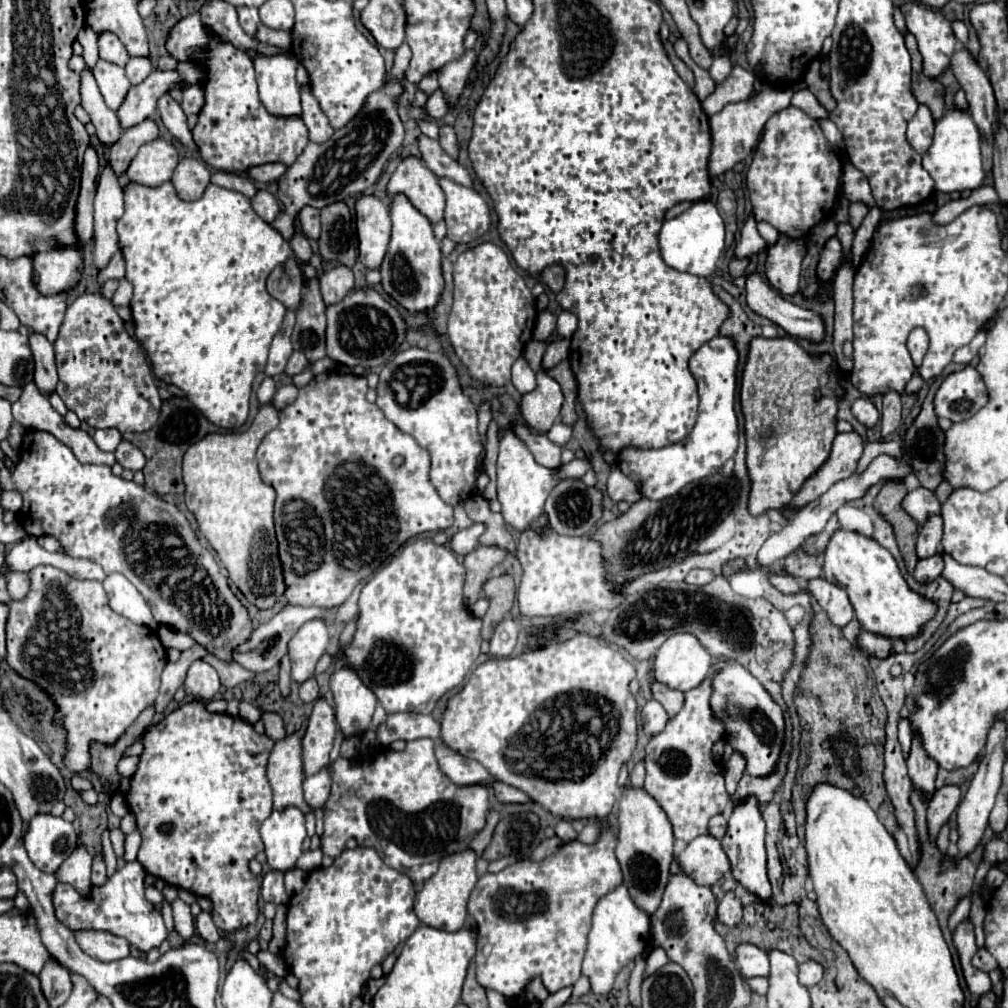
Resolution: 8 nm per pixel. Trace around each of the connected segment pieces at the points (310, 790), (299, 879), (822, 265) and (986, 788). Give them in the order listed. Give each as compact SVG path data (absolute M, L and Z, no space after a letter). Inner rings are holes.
M330 765L320 769L316 775L306 777L306 781L304 781L304 799L306 799L306 803L312 809L322 807L326 803L328 795L330 795L330 785L332 785Z
M290 869L286 871L286 891L288 895L296 895L298 891L302 891L304 887L304 881L306 881L306 873L300 871L300 869Z
M830 237L826 241L826 245L822 247L820 261L818 261L818 277L822 281L830 281L832 275L836 273L838 261L840 261L840 251L842 251L842 247L840 247L840 243L838 243L836 237Z
M996 719L990 727L988 741L986 741L986 747L984 747L984 753L982 753L982 759L980 759L980 767L978 767L972 783L970 783L970 789L968 789L966 797L962 799L962 803L958 807L958 833L960 833L958 857L964 857L964 855L974 851L974 847L980 843L980 839L984 835L984 829L988 825L988 815L994 807L998 787L1002 785L1002 765L1004 765L1004 759L1006 759L1004 741L1006 741L1006 721Z

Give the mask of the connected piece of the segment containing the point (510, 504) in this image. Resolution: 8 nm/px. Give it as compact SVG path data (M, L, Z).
M514 423L506 425L504 435L500 437L500 453L498 453L498 501L502 505L502 515L506 523L518 531L528 529L544 513L544 501L548 493L554 489L554 485L566 477L582 477L590 467L592 467L590 457L582 457L566 463L558 471L550 471L534 461L526 443L516 435Z

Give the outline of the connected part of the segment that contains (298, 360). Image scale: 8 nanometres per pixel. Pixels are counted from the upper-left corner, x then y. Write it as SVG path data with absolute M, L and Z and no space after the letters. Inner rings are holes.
M294 351L294 353L290 355L290 359L288 359L286 373L288 373L288 375L296 375L296 373L300 373L306 365L308 365L308 359L306 359L300 351Z

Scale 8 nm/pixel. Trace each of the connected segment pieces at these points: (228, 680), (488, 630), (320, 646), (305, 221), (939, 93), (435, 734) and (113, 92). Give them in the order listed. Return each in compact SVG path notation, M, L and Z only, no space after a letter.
M206 655L204 661L208 661L208 663L218 671L220 681L222 681L224 687L234 687L234 685L238 685L238 683L242 683L242 681L254 679L254 673L252 673L252 671L240 667L240 665L234 663L234 661L222 661L222 659L214 657L214 655Z
M512 575L492 577L484 585L484 595L490 599L490 609L482 617L482 637L490 639L494 627L508 615L514 603L514 579Z
M312 619L304 623L288 643L288 655L292 661L292 679L296 683L312 677L318 659L326 653L328 629L324 619Z
M306 205L306 207L302 207L302 211L298 213L298 219L300 219L302 231L306 233L306 237L318 239L318 235L320 235L320 209Z
M906 33L904 41L906 41L906 49L912 55L912 95L916 97L918 103L930 107L932 115L936 119L940 119L942 113L944 113L942 111L944 109L944 99L942 99L944 89L942 89L942 85L938 81L924 77L924 73L922 73L922 57L918 53L916 39L910 33Z
M394 713L388 715L386 723L376 729L378 743L388 747L392 741L414 741L420 737L430 737L432 741L440 741L440 723L432 719L432 715L422 713Z
M100 59L96 63L96 67L92 69L94 77L96 77L96 83L100 87L100 93L106 101L106 105L116 111L120 107L120 103L124 101L128 89L130 89L130 81L126 79L124 75L124 69L114 65L114 63L108 63L104 59Z

